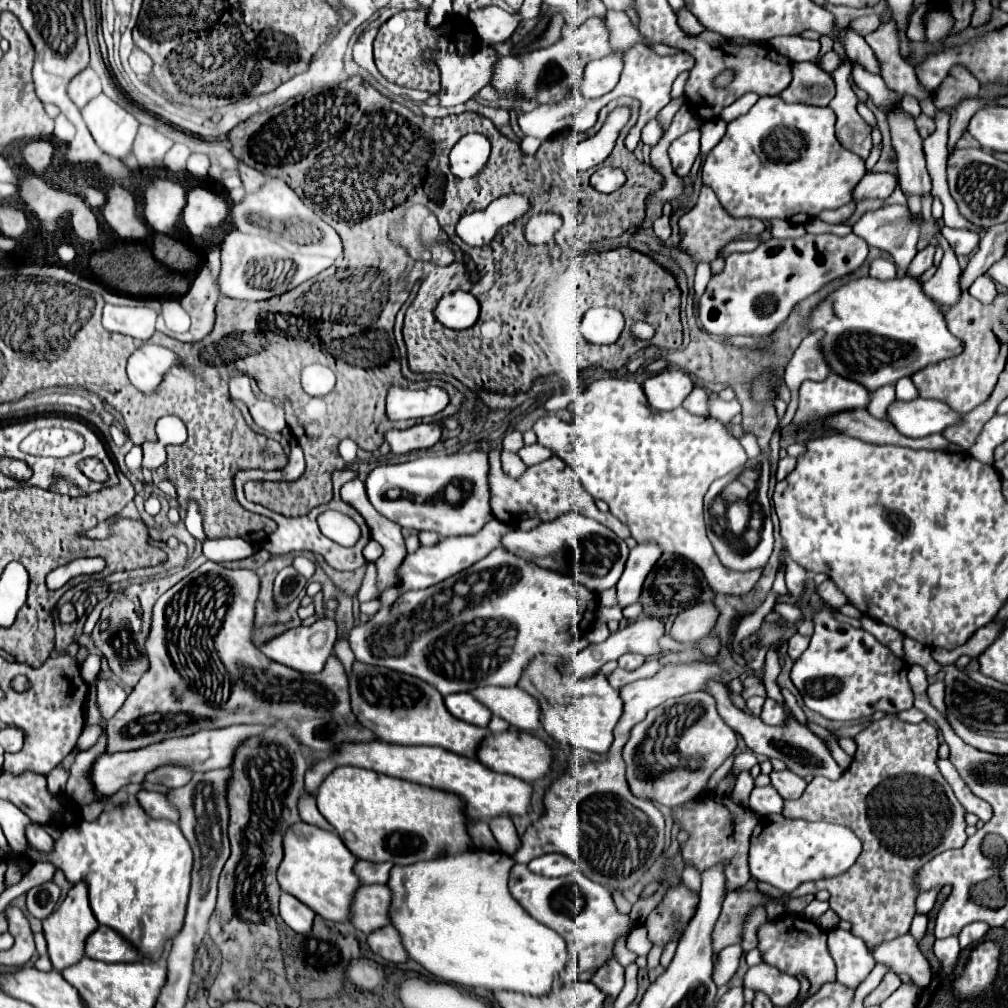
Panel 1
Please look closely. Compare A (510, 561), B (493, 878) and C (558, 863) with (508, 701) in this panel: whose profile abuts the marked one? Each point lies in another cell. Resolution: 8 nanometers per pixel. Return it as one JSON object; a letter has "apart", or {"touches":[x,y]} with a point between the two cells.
{"A":{"touches":[493,685]},"B":"apart","C":"apart"}

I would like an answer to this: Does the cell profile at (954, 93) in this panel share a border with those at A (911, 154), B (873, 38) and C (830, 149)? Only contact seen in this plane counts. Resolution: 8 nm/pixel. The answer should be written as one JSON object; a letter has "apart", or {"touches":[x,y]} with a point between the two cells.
{"A":"apart","B":{"touches":[934,103]},"C":"apart"}

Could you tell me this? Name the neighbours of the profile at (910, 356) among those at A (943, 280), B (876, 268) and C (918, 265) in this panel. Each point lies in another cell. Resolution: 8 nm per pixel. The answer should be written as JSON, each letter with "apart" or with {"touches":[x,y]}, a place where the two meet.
{"A":{"touches":[929,296]},"B":{"touches":[880,279]},"C":{"touches":[912,276]}}

